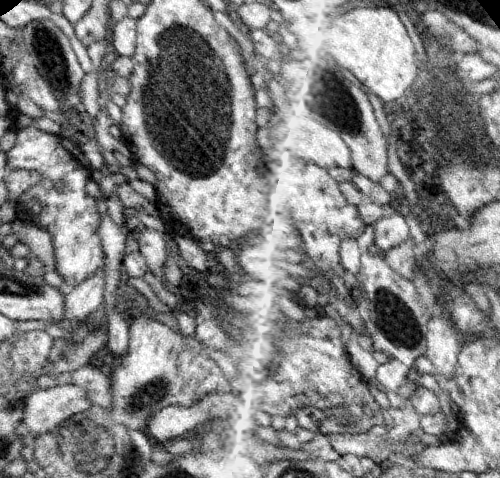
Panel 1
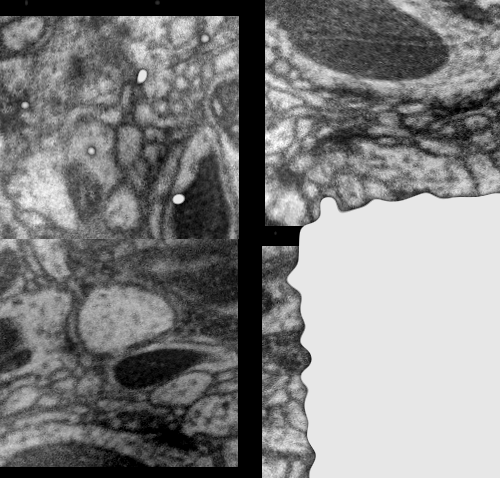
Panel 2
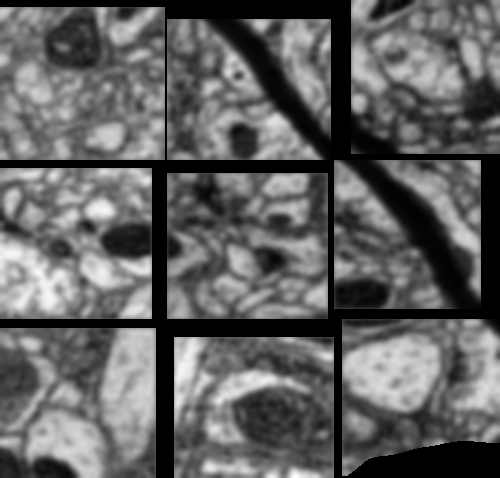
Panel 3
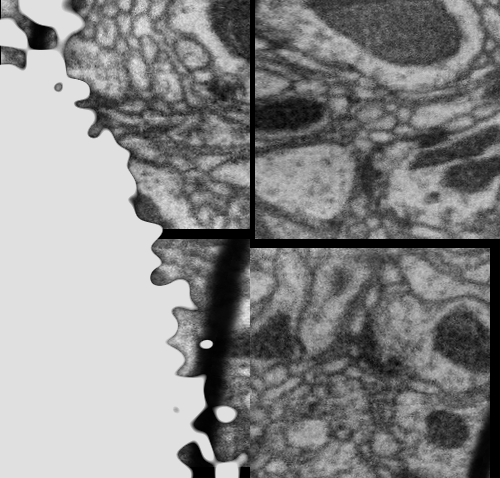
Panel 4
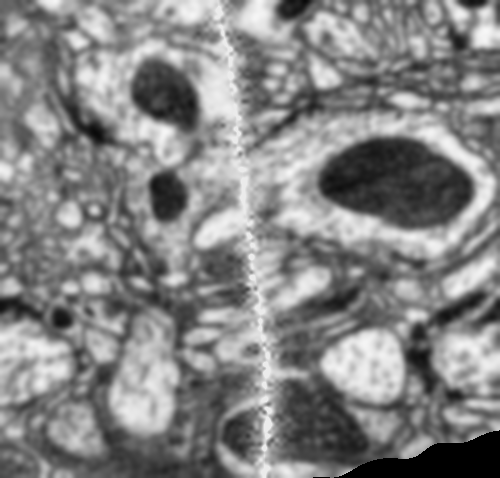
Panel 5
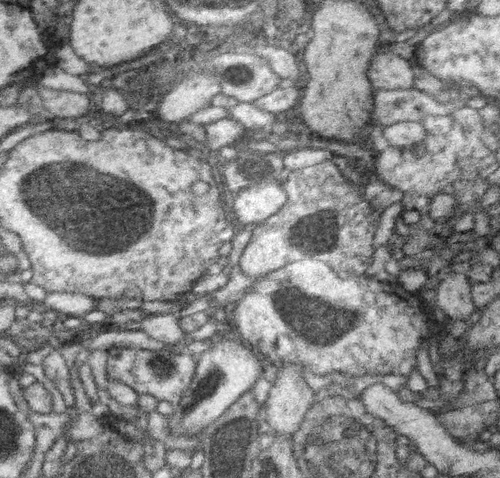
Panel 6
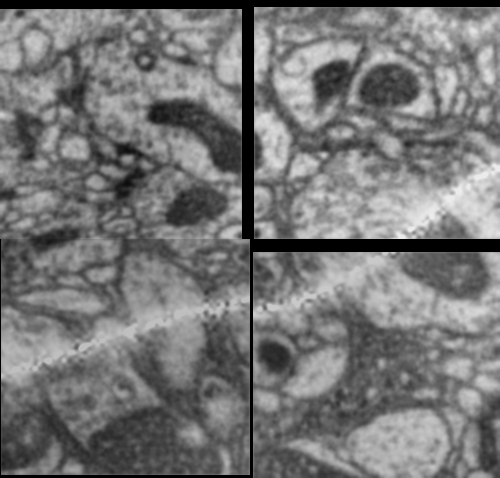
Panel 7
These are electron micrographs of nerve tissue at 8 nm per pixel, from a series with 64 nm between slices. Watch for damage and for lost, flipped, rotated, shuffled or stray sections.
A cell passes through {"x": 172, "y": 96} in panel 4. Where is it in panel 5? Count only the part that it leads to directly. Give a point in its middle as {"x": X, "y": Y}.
{"x": 420, "y": 46}

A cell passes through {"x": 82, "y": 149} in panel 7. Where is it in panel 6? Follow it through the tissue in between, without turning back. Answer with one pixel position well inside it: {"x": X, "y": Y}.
{"x": 451, "y": 292}

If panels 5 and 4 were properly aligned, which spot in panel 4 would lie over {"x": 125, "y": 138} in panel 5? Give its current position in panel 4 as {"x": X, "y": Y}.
{"x": 406, "y": 373}

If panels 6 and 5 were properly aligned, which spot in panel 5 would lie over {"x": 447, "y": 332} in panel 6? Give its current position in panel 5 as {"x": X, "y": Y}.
{"x": 40, "y": 96}

